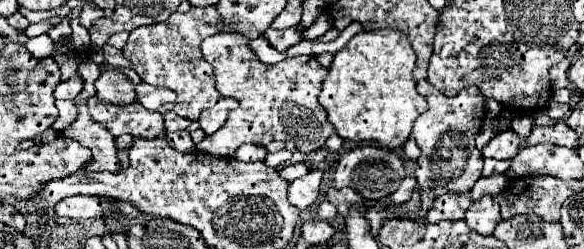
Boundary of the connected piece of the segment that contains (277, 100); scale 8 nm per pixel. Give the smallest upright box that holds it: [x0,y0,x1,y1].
[197,33,335,157]

